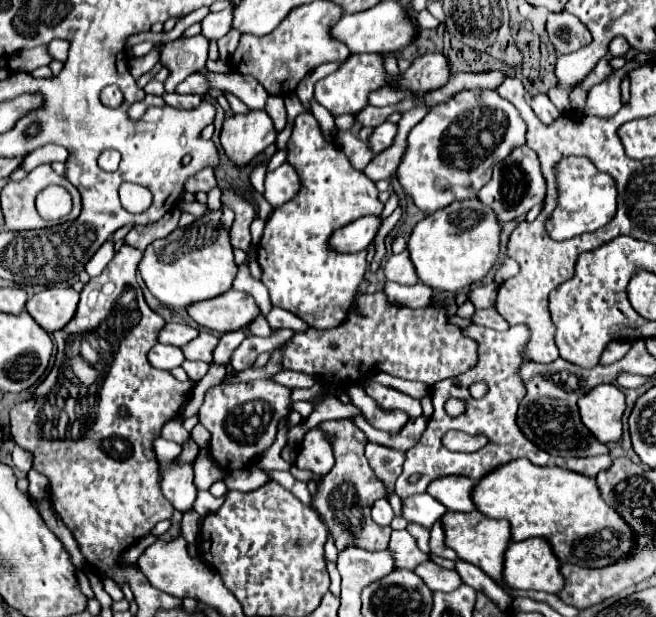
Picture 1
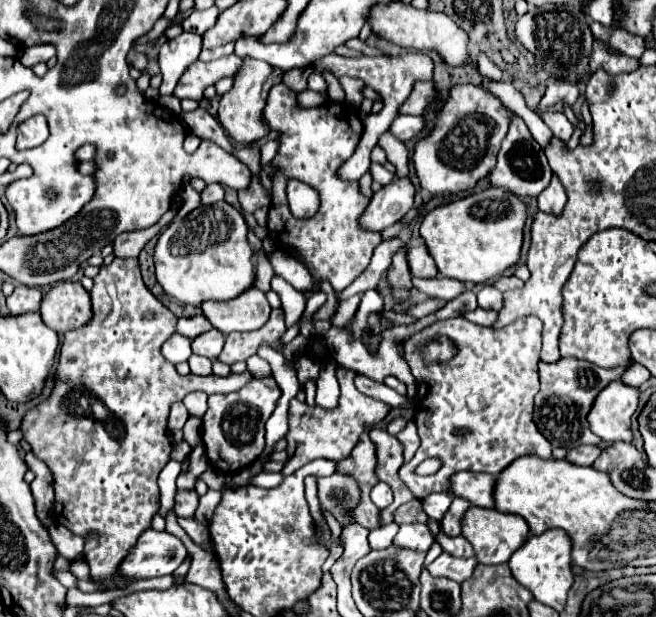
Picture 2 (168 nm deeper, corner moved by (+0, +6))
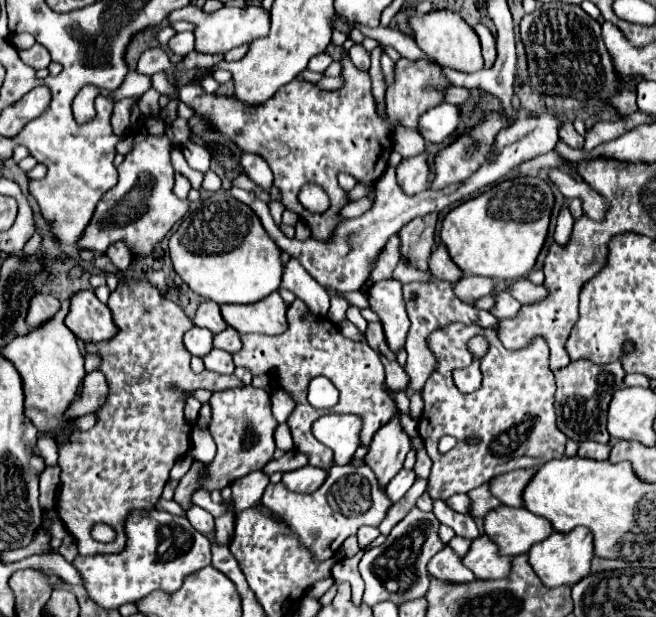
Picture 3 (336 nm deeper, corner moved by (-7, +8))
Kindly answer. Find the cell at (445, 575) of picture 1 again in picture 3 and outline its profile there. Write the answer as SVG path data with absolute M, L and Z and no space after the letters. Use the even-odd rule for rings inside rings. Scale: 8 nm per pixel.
M480 536L480 540L474 540L466 556L462 556L462 564L468 570L472 570L478 580L508 576L510 560L512 558L508 556L500 556L496 544L492 544L486 536Z

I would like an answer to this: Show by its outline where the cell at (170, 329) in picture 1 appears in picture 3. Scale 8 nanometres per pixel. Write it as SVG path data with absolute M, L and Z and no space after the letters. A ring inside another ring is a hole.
M204 302L200 304L196 316L194 316L194 324L196 326L202 326L202 328L208 328L212 334L218 334L222 332L228 324L224 322L224 318L220 316L220 308L216 302Z

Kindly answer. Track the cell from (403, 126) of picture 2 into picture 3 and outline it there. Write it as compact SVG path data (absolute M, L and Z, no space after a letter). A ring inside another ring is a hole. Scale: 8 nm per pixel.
M440 104L424 112L418 120L418 132L428 142L444 142L458 126L458 106Z

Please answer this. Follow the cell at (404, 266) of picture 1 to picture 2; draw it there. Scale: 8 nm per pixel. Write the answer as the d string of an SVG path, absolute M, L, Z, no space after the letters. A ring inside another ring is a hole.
M425 244L411 246L407 252L407 260L409 260L409 268L411 268L413 276L417 276L417 278L435 278L439 272L429 250L425 250Z

